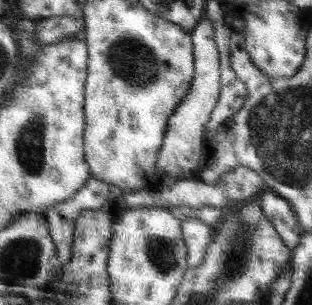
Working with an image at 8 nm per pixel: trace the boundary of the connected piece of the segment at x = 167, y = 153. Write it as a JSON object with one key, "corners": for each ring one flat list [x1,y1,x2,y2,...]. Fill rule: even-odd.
{"corners":[[203,18,190,35,194,56,191,86,189,86,187,96,179,102,174,113,169,117,163,144,159,148,159,156,155,162,155,171,157,171,157,178,162,188,179,180,196,176,195,171,207,145,204,141,205,126,211,118,211,112,220,95,220,58,213,24,207,18]]}

